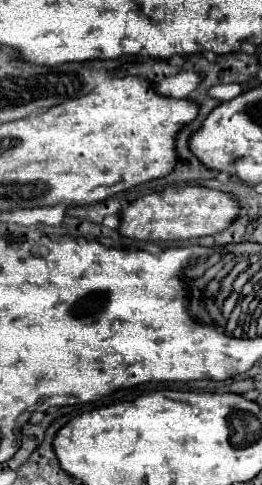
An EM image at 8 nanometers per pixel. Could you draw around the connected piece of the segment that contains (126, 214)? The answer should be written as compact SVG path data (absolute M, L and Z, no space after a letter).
M202 186L166 188L162 192L136 198L126 208L122 208L118 232L120 236L132 240L190 240L226 230L228 224L232 224L238 216L238 210L238 202L226 192Z

